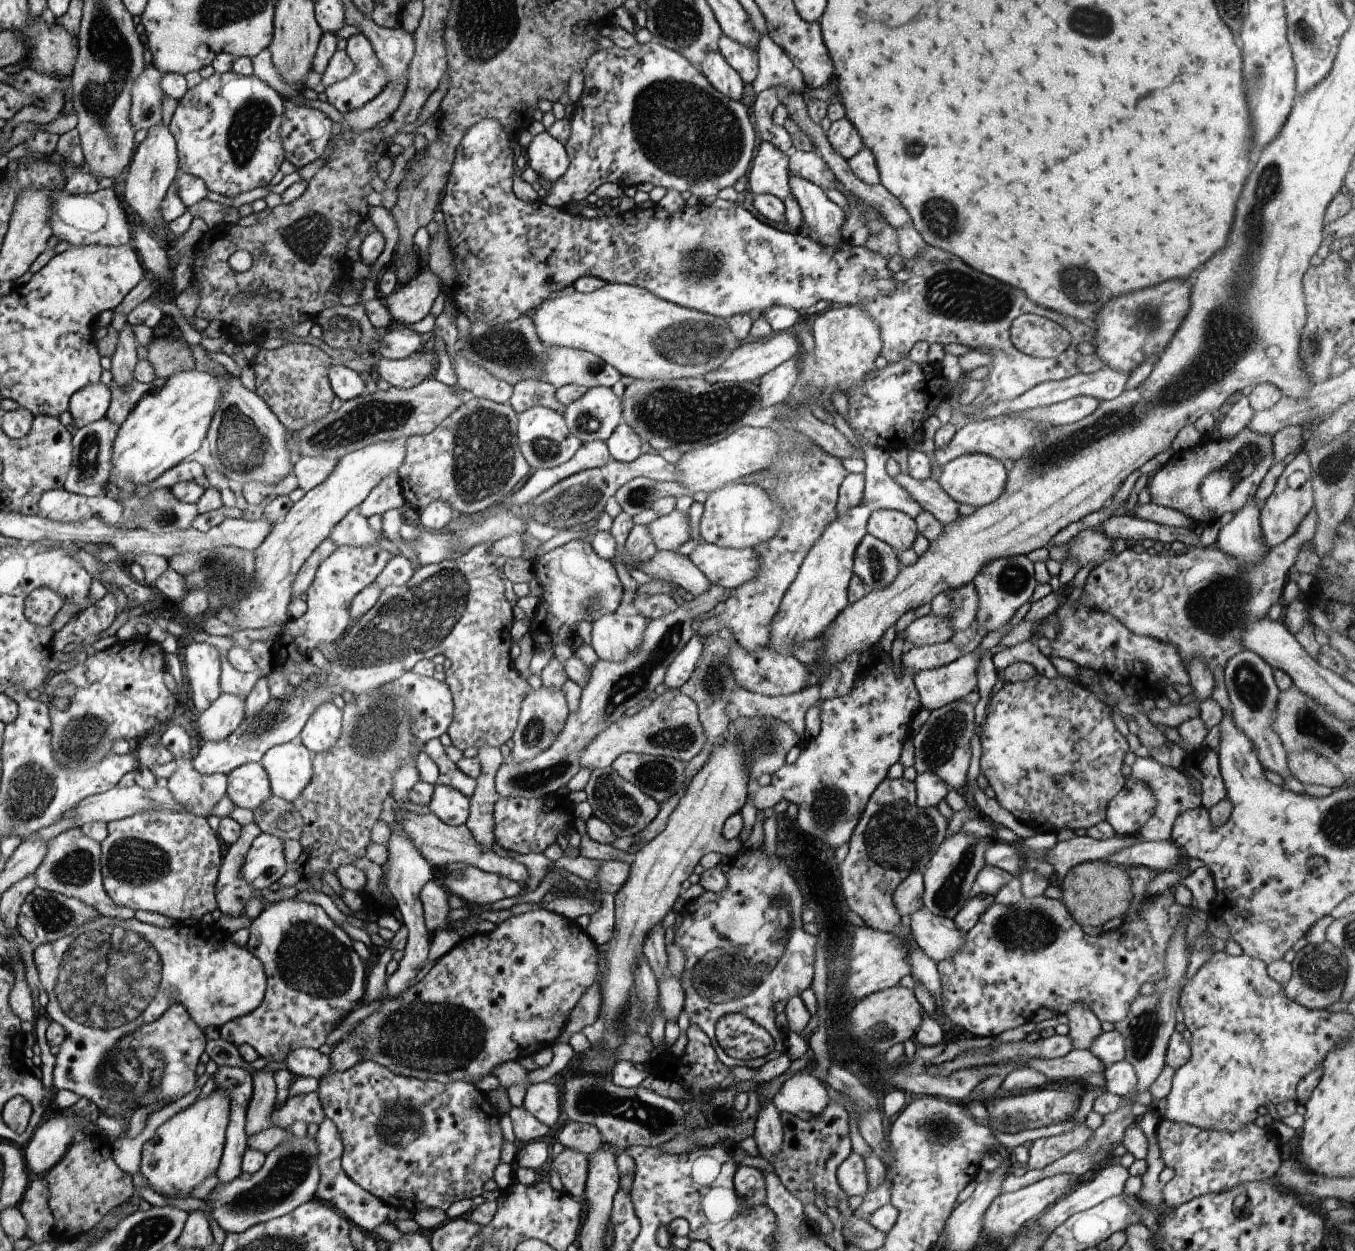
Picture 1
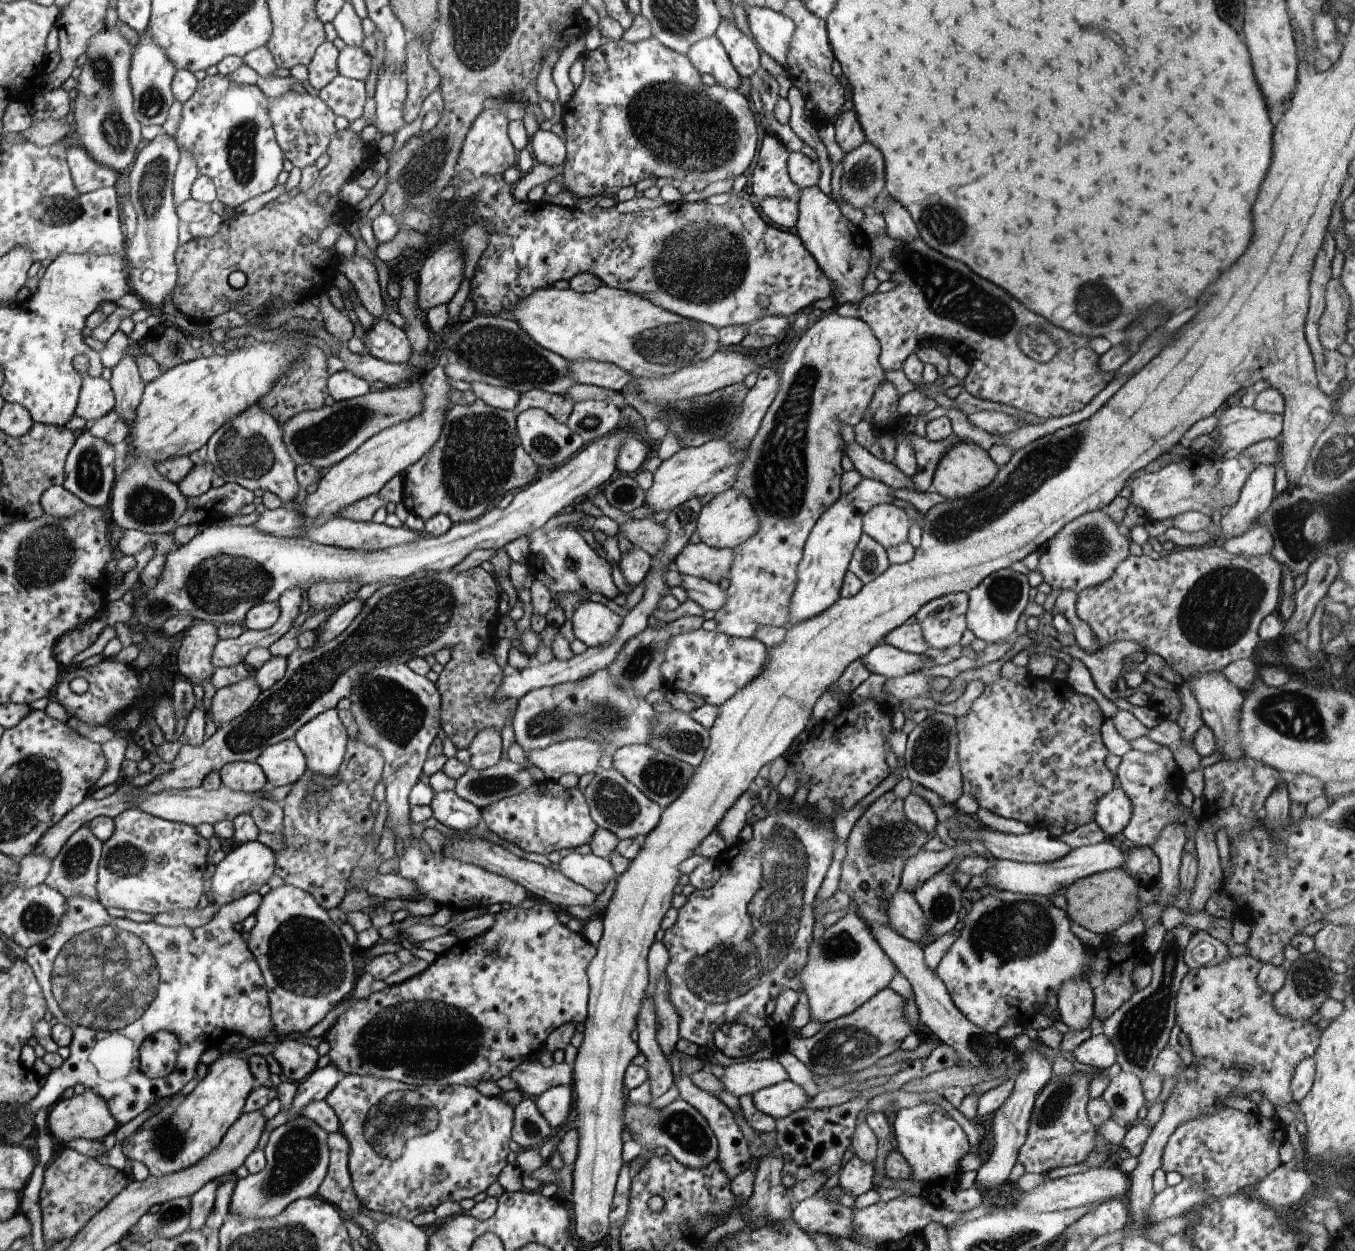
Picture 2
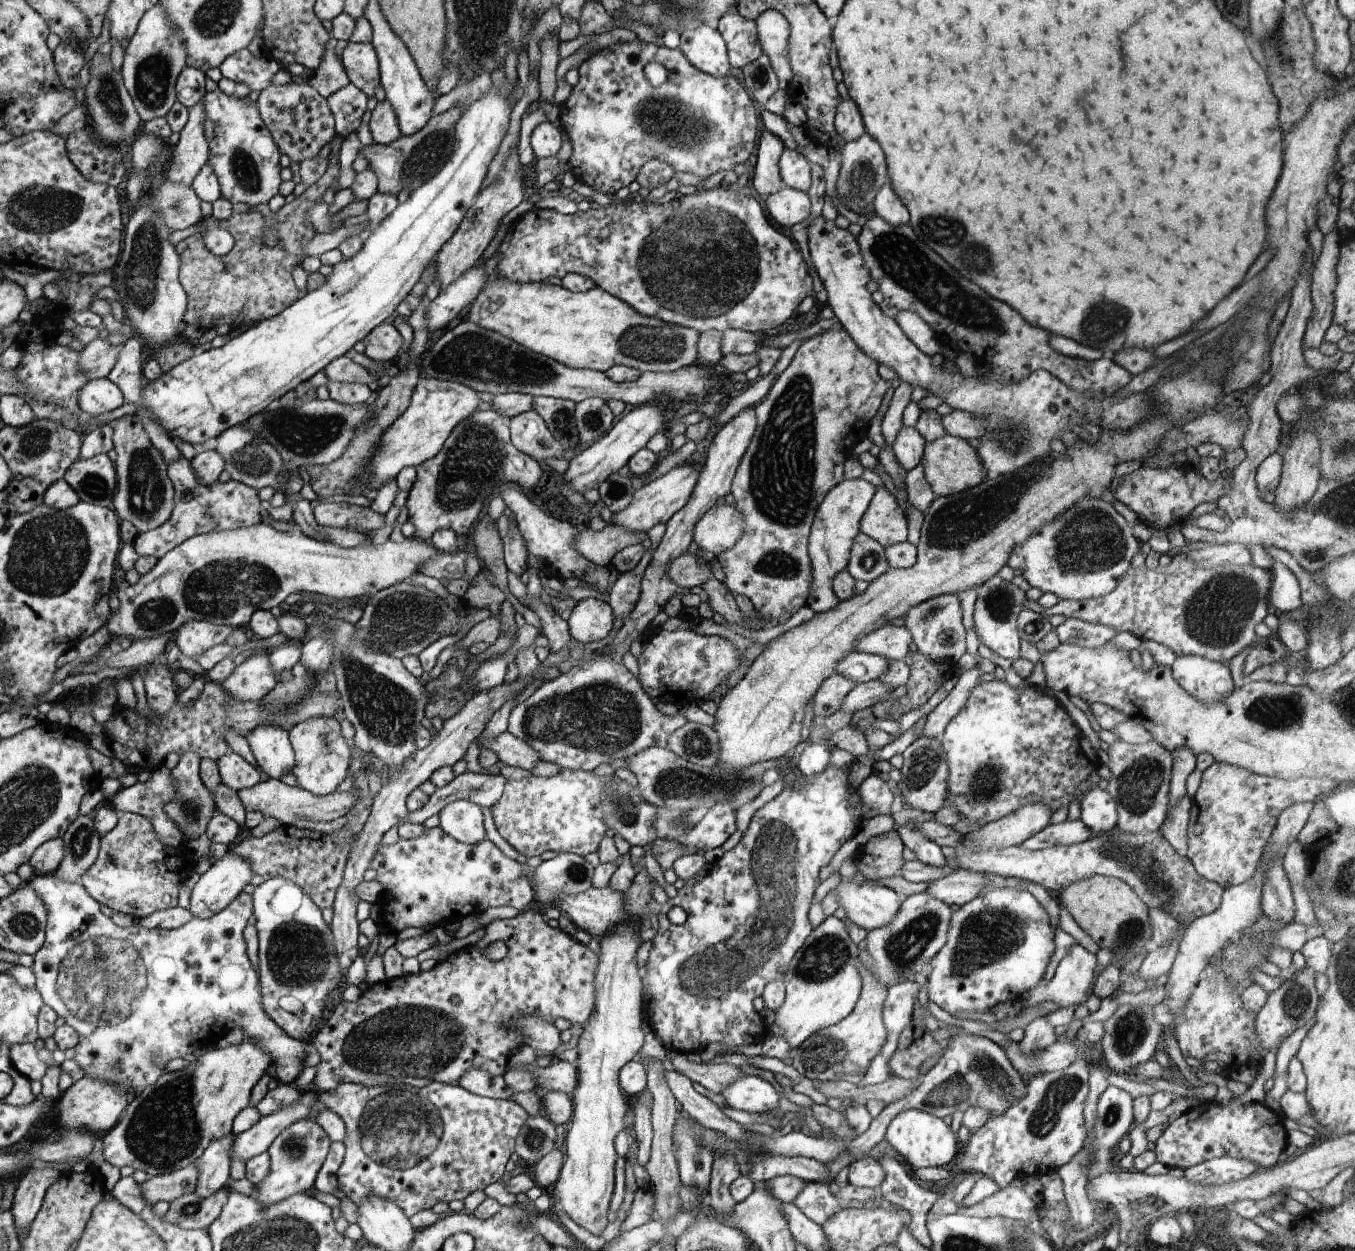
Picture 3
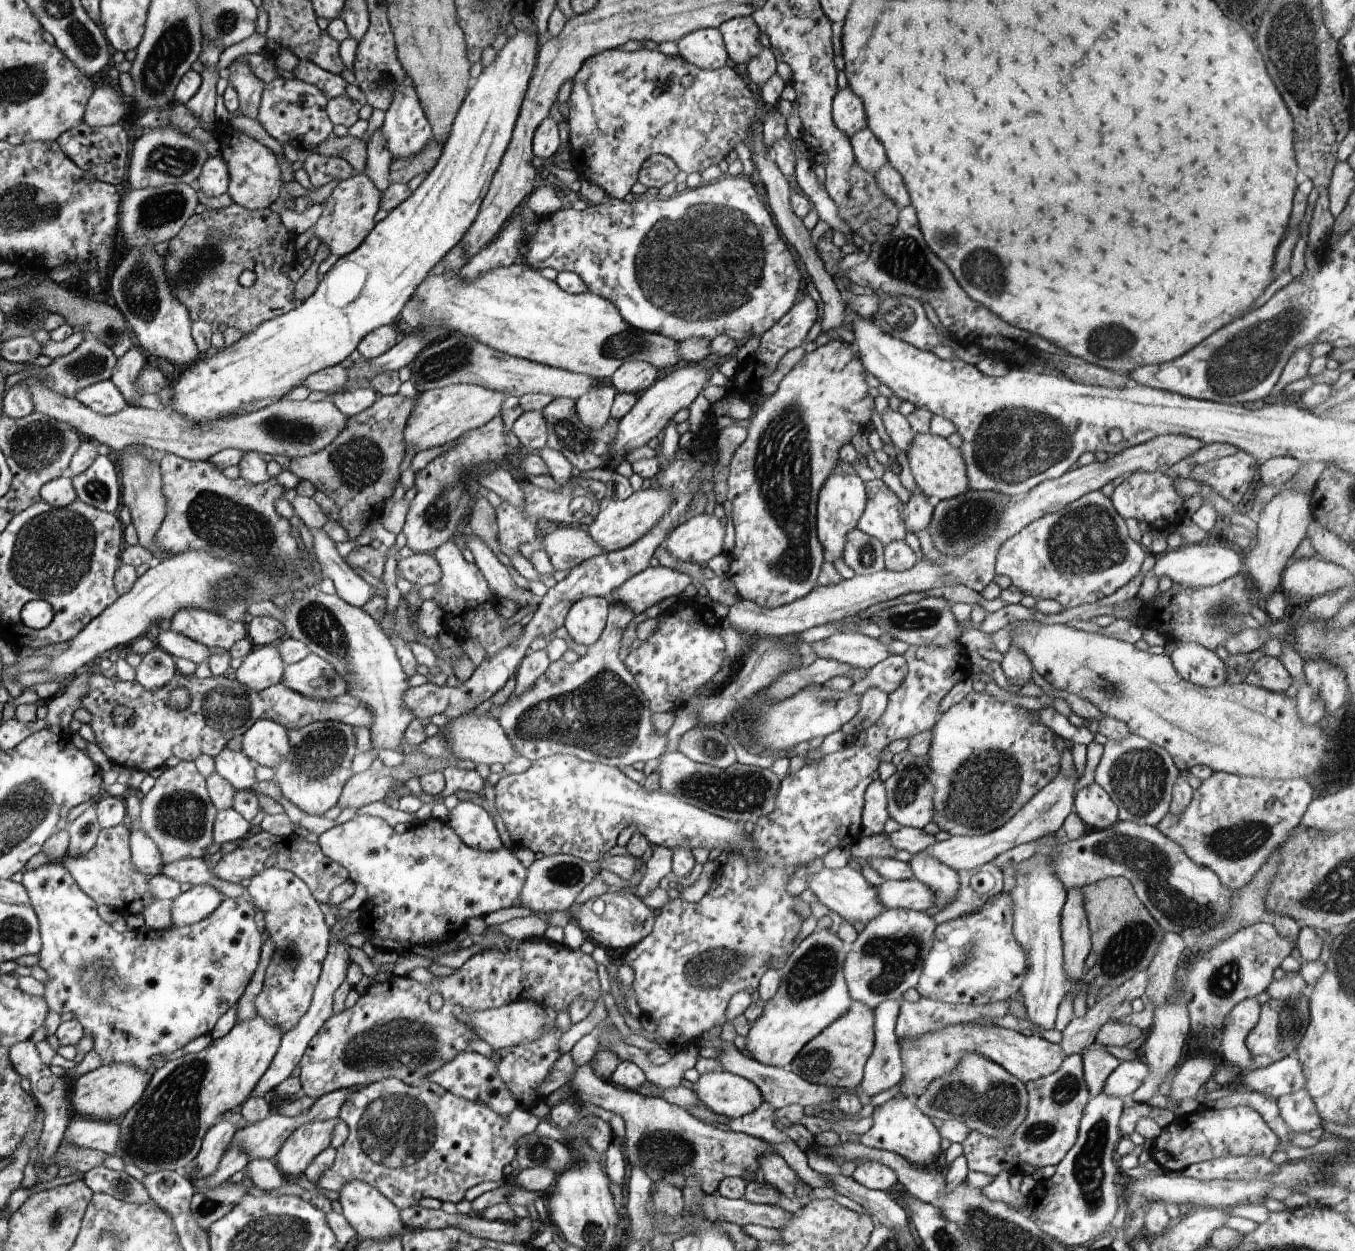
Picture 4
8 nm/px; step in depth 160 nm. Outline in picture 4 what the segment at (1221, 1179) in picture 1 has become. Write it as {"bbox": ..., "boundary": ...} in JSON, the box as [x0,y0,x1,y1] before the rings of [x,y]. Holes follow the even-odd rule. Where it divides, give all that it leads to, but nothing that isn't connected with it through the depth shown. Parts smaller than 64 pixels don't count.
{"bbox":[1147,1104,1278,1173],"boundary":[[[1247,1104],[1238,1107],[1224,1108],[1224,1110],[1204,1110],[1179,1116],[1165,1129],[1157,1139],[1152,1141],[1147,1150],[1153,1159],[1163,1170],[1170,1173],[1183,1171],[1191,1165],[1214,1160],[1216,1158],[1226,1158],[1230,1156],[1266,1156],[1271,1158],[1274,1150],[1278,1148],[1278,1136],[1274,1134],[1264,1121],[1264,1118]]]}

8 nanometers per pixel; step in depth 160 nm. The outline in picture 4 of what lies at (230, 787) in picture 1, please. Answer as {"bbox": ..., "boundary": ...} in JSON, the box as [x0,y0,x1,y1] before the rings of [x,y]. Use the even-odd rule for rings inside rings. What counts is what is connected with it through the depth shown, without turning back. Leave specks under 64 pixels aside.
{"bbox":[214,748,258,791],"boundary":[[[225,748],[214,760],[216,772],[226,778],[236,791],[253,789],[258,782],[255,778],[255,767],[252,767],[250,759],[240,750]]]}

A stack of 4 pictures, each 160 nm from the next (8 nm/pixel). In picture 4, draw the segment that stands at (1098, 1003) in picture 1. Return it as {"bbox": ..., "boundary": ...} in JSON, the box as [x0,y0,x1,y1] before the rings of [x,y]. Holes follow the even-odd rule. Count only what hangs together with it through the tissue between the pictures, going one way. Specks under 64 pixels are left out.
{"bbox":[918,892,1028,1006],"boundary":[[[1010,892],[990,898],[980,910],[936,926],[932,950],[924,960],[918,993],[937,1002],[978,1006],[1009,1001],[1019,992],[1028,969],[1027,955],[1013,934],[1014,904]]]}

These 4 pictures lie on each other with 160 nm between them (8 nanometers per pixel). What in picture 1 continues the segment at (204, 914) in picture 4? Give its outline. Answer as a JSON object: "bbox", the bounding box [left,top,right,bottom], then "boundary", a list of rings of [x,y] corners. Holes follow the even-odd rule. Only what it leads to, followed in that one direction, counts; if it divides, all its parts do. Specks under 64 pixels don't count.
{"bbox":[242,833,288,893],"boundary":[[[261,833],[252,842],[242,866],[242,878],[252,884],[256,893],[278,882],[288,870],[282,842],[266,833]]]}

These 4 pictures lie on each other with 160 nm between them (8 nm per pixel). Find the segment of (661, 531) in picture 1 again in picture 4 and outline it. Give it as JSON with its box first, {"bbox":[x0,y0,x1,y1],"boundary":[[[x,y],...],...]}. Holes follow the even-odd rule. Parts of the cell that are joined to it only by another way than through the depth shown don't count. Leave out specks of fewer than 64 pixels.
{"bbox":[538,525,604,571],"boundary":[[[572,525],[548,533],[538,547],[548,554],[554,571],[572,570],[574,566],[604,553],[584,530]]]}

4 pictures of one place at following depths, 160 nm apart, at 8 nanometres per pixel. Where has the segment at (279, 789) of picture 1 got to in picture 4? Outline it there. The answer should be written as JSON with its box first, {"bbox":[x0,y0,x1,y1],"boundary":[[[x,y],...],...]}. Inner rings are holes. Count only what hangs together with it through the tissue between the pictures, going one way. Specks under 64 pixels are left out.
{"bbox":[241,719,290,766],"boundary":[[[261,719],[242,736],[241,752],[256,765],[274,766],[290,752],[290,731],[282,723]]]}

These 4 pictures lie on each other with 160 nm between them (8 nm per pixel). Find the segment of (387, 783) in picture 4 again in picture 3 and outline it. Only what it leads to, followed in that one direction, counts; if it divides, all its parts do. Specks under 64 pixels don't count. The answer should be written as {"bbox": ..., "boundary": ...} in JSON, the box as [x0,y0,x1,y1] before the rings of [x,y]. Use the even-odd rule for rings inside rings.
{"bbox":[236,779,361,825],"boundary":[[[268,779],[258,785],[236,791],[246,812],[258,811],[264,817],[272,817],[284,825],[292,825],[298,819],[308,819],[312,822],[336,820],[344,816],[356,803],[359,802],[361,792],[354,786],[348,792],[330,793],[326,796],[313,795],[300,787],[286,785],[280,779]]]}

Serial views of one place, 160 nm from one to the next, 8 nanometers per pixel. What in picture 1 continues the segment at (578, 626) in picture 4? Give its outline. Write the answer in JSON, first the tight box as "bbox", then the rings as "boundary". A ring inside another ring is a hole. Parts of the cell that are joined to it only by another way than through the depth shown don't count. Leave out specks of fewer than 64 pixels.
{"bbox":[591,614,649,661],"boundary":[[[606,614],[593,623],[591,646],[601,660],[626,661],[632,652],[640,648],[649,622],[639,614]]]}

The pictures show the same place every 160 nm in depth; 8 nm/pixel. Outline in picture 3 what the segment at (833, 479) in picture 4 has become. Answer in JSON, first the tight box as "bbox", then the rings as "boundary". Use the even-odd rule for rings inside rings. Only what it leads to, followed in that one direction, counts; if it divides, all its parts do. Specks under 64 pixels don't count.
{"bbox":[806,477,877,613],"boundary":[[[863,477],[844,480],[832,487],[819,504],[809,536],[809,555],[811,556],[811,587],[806,606],[815,613],[821,613],[839,605],[841,601],[833,591],[834,577],[846,571],[850,549],[855,536],[861,531],[861,518],[869,507],[877,488]]]}

